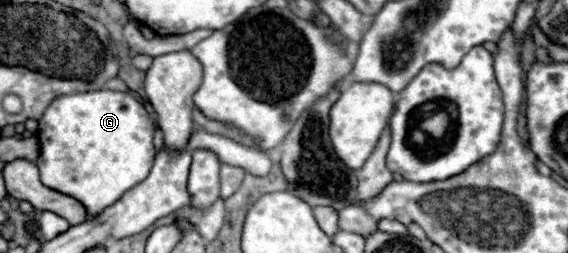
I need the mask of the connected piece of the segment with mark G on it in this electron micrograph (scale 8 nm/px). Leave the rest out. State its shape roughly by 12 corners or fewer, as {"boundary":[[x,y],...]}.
{"boundary":[[136,96],[56,98],[40,118],[44,186],[100,216],[154,164]]}

